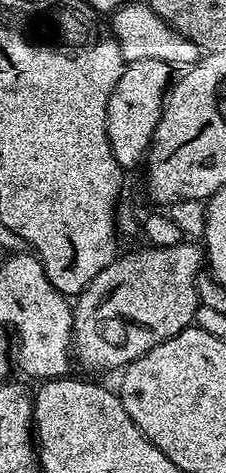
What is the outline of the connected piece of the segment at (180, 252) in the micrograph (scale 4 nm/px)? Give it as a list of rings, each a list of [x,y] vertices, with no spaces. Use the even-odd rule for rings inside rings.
[[[182,242],[169,248],[144,246],[141,252],[128,252],[117,255],[98,278],[94,278],[75,297],[72,309],[72,351],[77,365],[81,364],[88,372],[112,372],[123,370],[133,364],[142,354],[154,350],[162,342],[174,338],[196,319],[200,303],[198,281],[200,267],[206,264],[206,253],[199,243]]]

